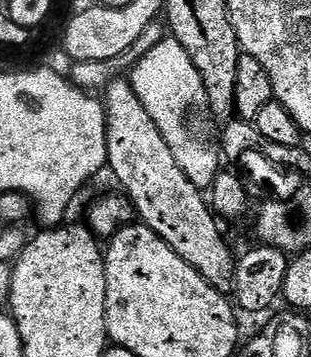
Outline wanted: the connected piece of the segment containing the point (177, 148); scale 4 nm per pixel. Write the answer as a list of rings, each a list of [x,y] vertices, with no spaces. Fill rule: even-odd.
[[[165,36],[132,67],[130,83],[143,107],[157,124],[158,132],[166,140],[166,144],[178,160],[179,167],[199,190],[211,191],[215,178],[222,171],[222,154],[215,145],[212,147],[210,143],[203,142],[188,123],[192,118],[192,109],[205,101],[205,94],[202,76],[198,76],[198,68],[194,68],[194,60],[190,60],[186,48],[182,48],[182,44],[178,44],[176,38]]]

